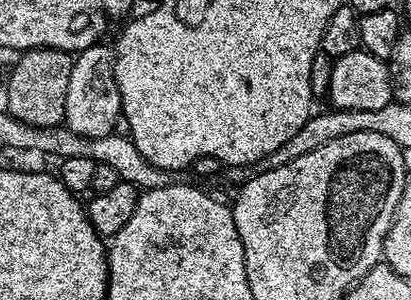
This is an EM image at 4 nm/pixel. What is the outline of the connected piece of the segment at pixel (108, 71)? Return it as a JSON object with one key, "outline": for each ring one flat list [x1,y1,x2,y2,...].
{"outline":[[110,46,87,47,74,56,73,73,69,73,69,89,65,93,63,123,85,138,101,138,116,134,123,113,123,98,115,80,115,60]]}

